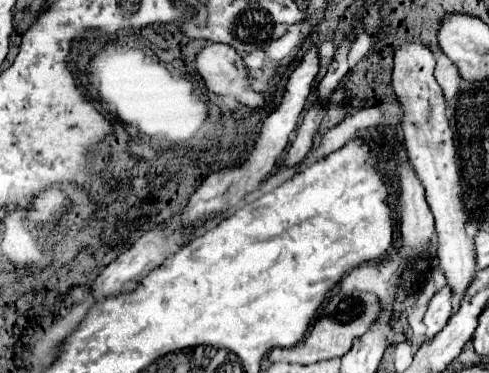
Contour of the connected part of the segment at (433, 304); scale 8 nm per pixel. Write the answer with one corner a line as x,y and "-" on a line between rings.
443,287
429,301
427,313
423,317
423,323
427,327
427,339
433,339
447,325
451,311
453,311
453,305
451,305
451,297
449,297
449,287

